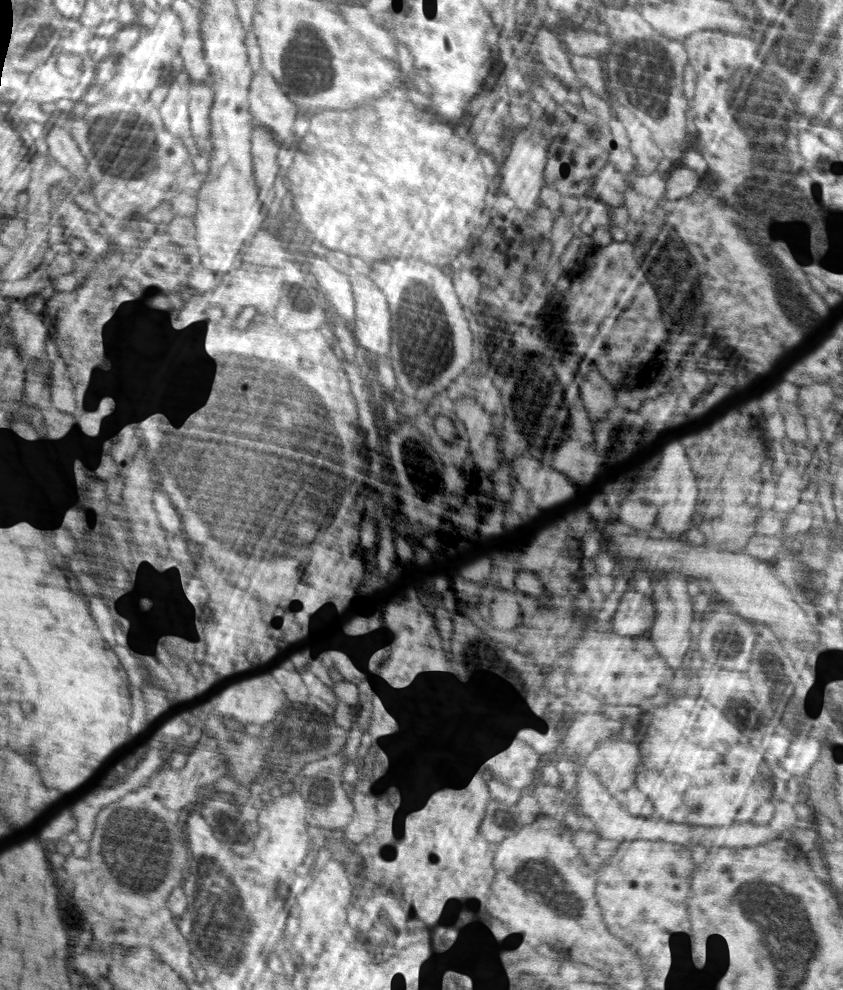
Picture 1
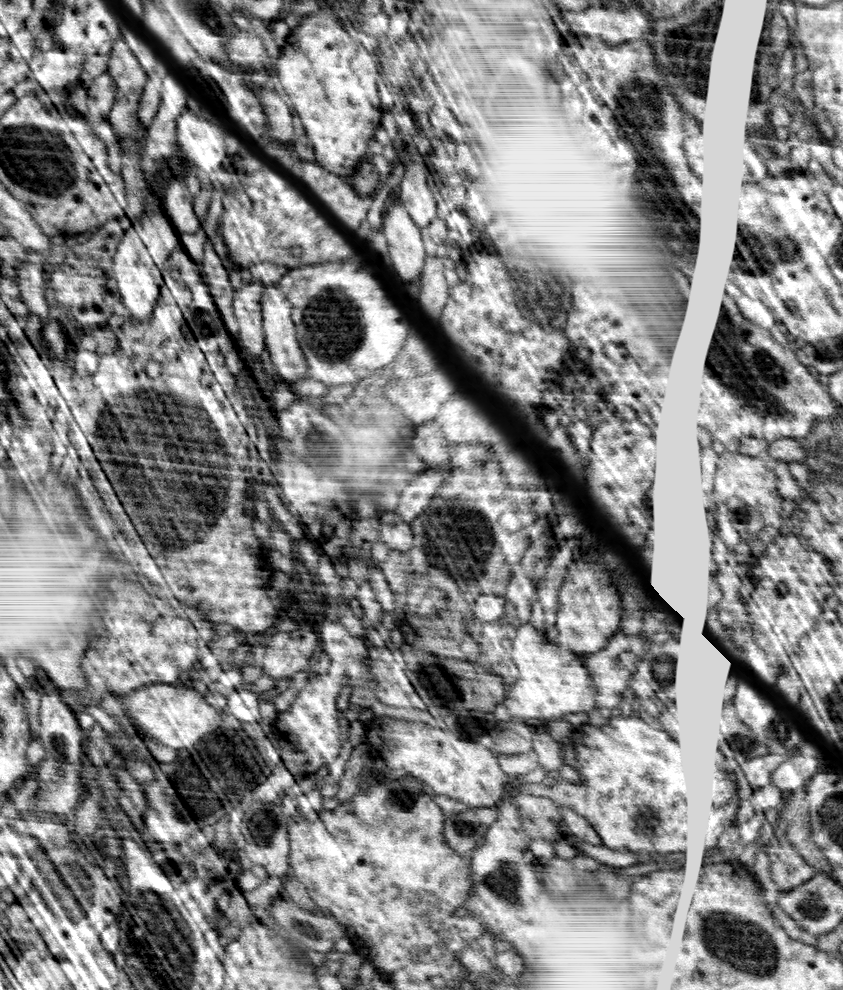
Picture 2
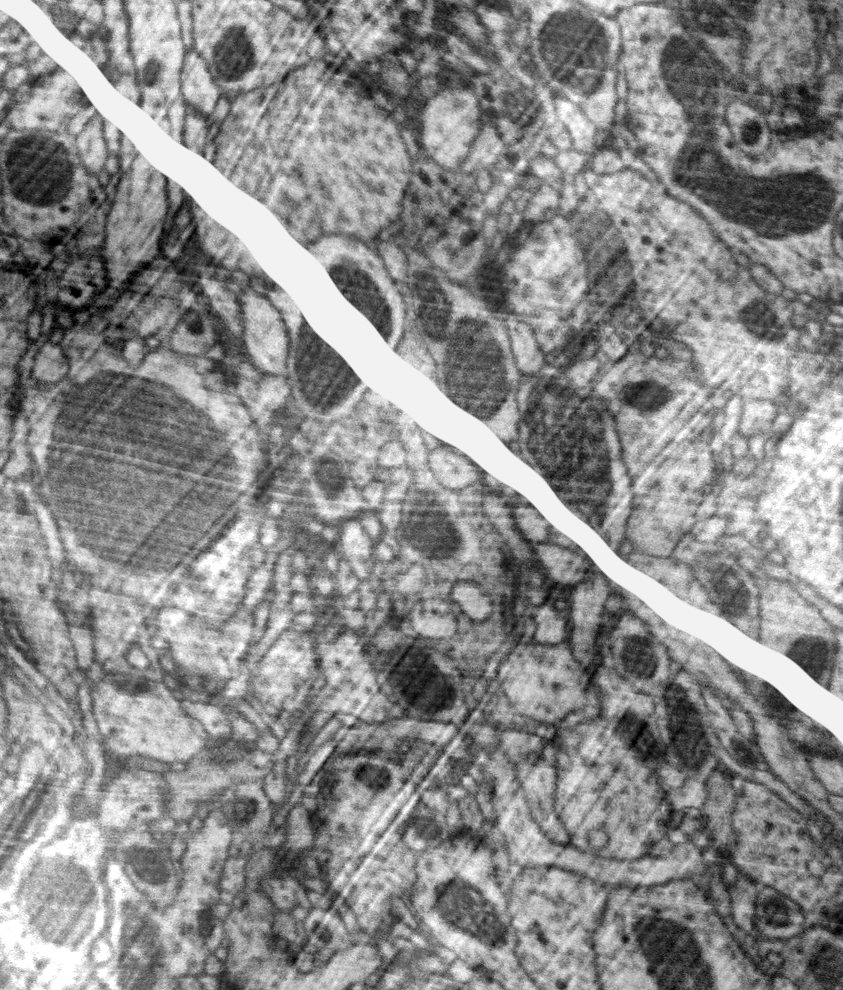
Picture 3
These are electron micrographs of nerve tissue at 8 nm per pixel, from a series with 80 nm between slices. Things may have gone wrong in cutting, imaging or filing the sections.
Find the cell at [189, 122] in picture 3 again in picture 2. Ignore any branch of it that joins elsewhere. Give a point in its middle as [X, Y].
[179, 205]

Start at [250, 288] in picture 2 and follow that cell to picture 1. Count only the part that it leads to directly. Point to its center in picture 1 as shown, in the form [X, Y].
[336, 287]

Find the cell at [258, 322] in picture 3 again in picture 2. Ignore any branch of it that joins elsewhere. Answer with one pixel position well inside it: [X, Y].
[287, 356]

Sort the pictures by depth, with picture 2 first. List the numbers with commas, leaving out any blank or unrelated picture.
2, 1, 3

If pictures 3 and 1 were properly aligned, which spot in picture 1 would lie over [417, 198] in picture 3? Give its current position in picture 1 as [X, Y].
[489, 229]

